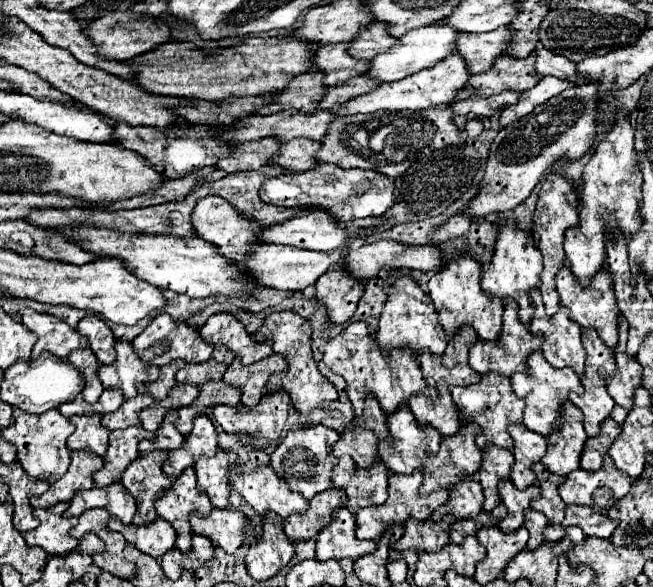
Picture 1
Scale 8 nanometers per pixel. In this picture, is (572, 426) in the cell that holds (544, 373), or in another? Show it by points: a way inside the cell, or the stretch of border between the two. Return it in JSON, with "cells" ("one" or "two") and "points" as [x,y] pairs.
{"cells":"two","points":[[546,436],[548,436],[548,434],[552,434],[552,432],[555,430],[555,425],[558,423],[563,401],[569,399]]}

